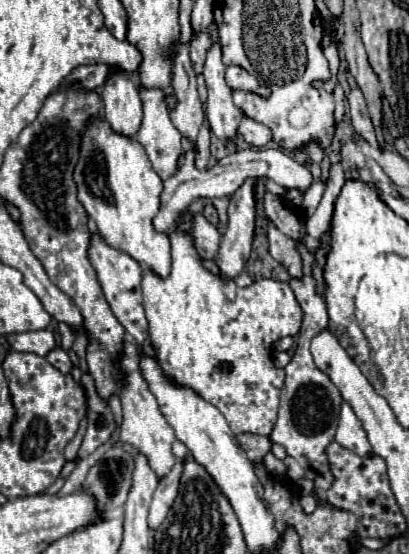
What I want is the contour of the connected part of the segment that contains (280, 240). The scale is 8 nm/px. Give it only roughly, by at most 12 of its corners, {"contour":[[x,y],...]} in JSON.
{"contour":[[269,227],[269,253],[289,275],[299,277],[295,241]]}

